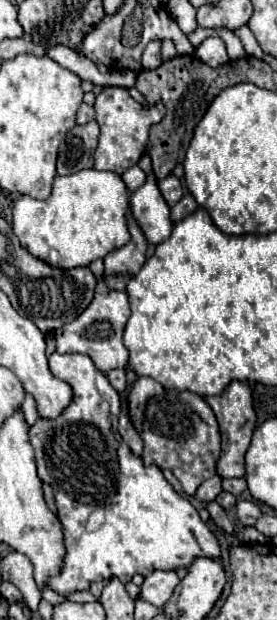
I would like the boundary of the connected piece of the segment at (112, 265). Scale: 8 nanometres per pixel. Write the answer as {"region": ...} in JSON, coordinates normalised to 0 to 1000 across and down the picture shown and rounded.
{"region":[[[466,344],[466,376],[473,389],[444,395],[437,402],[408,402],[372,421],[379,421],[379,440],[372,450],[394,466],[451,469],[451,456],[473,444],[487,444],[509,427],[523,424],[523,405],[531,389],[502,369],[502,363],[480,356],[480,347]]]}

